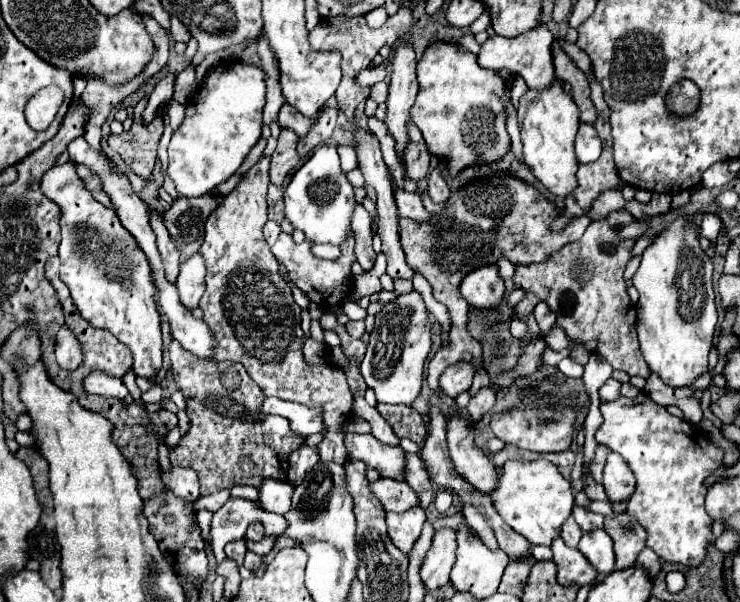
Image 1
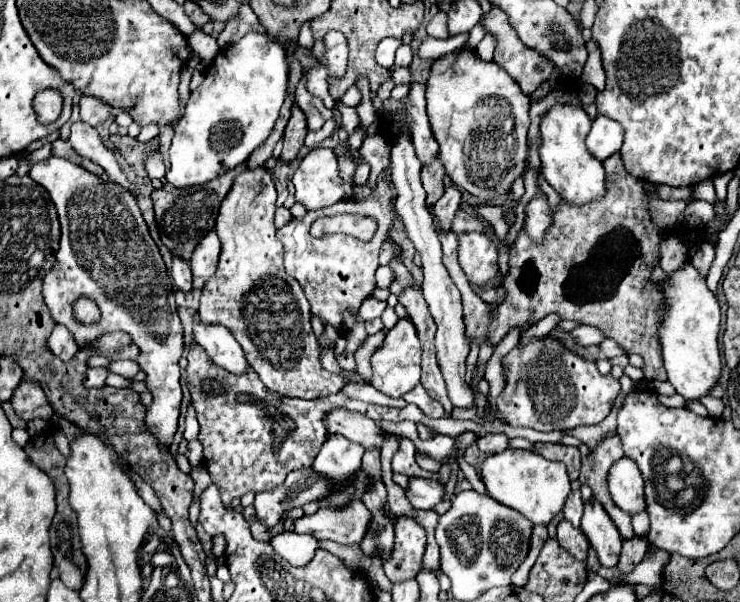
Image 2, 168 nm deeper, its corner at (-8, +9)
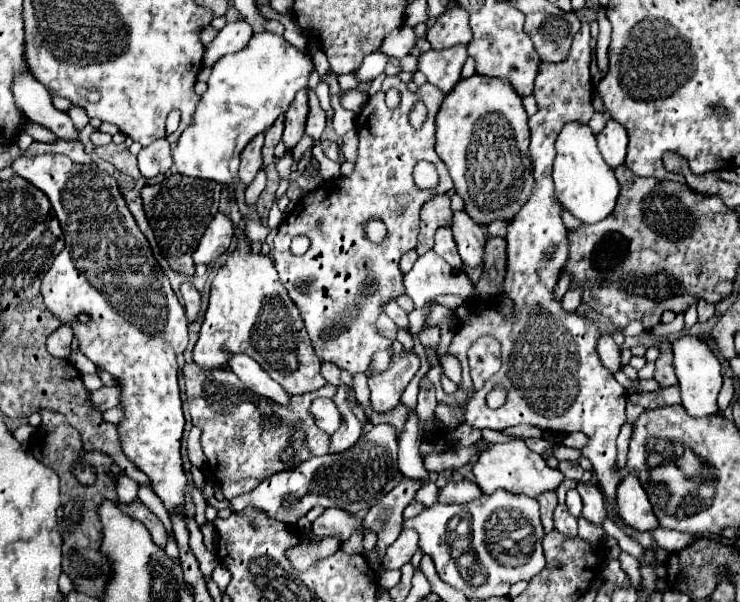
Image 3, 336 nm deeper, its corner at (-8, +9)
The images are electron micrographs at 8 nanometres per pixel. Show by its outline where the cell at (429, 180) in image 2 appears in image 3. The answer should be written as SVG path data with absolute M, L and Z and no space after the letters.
M435 195L421 209L421 233L417 243L417 253L423 255L433 249L433 235L439 227L447 227L453 211L449 207L449 195Z

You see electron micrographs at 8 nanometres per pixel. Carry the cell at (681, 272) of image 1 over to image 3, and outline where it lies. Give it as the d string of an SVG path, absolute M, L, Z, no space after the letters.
M685 335L683 339L675 341L673 345L675 353L675 373L679 377L679 389L681 389L681 405L691 417L711 417L717 415L717 393L721 389L723 377L721 377L721 365L717 357L709 351L707 341Z

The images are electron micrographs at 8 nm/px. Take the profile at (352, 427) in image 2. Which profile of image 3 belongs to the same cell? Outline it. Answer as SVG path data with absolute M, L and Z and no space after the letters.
M323 397L315 399L309 407L309 413L313 415L317 427L329 435L333 435L337 431L337 427L341 425L341 413L337 411L337 407L331 399L323 399Z

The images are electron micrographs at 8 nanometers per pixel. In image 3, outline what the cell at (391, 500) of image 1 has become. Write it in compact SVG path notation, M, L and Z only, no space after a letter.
M463 479L463 481L457 481L457 483L455 481L447 483L439 493L439 501L441 503L469 503L473 499L479 499L481 495L483 493L477 487L477 483Z

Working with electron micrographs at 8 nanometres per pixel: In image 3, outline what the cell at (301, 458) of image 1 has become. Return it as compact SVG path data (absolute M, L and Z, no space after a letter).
M381 423L369 431L363 431L361 439L349 451L343 451L343 455L327 453L313 457L295 469L271 475L255 491L229 501L229 507L233 511L241 511L247 505L253 505L273 519L295 525L315 505L325 509L341 507L349 513L369 509L383 495L387 495L395 483L399 483L399 479L403 479L403 475L397 467L397 429L389 423Z

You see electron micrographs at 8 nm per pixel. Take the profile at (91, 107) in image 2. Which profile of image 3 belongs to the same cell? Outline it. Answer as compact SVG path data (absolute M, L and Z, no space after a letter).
M71 107L67 113L71 115L71 119L73 119L73 125L75 125L77 129L83 129L83 127L89 123L89 117L85 115L85 111L83 111L81 107Z

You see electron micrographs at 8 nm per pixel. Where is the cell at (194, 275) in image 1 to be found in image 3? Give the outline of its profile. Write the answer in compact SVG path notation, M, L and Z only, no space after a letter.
M219 211L213 217L213 221L209 223L209 227L205 229L205 235L199 241L197 251L193 253L193 261L211 265L217 257L221 257L229 249L229 245L233 241L233 235L235 235L233 221L225 213Z

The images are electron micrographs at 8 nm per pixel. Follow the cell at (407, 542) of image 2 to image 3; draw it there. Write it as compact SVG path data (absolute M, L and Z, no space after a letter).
M403 529L397 541L387 547L383 555L383 567L385 569L401 569L405 563L411 561L415 549L419 547L419 535L413 529Z

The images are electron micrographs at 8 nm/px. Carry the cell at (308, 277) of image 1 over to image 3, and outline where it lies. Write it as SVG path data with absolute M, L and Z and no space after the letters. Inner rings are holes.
M385 77L383 89L369 97L357 115L359 147L353 173L349 177L327 179L317 191L303 195L275 235L275 247L271 251L273 263L283 287L303 315L317 357L349 373L367 371L371 355L391 347L391 339L379 335L375 321L389 301L405 295L399 259L417 245L419 211L423 203L453 189L453 179L435 153L435 117L443 99L443 91L437 91L431 83L411 93L399 77ZM389 87L397 87L401 93L401 105L393 111L385 105L385 91ZM417 99L429 109L427 121L419 131L409 123L409 111ZM421 159L437 167L439 187L429 191L415 187L411 173ZM373 217L387 227L387 235L381 243L371 243L365 235L365 223ZM295 235L307 235L311 239L309 251L301 257L289 251Z

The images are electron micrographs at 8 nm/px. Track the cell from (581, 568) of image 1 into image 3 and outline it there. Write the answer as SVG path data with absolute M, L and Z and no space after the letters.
M565 505L555 507L555 529L567 537L577 537L577 517L569 515Z

